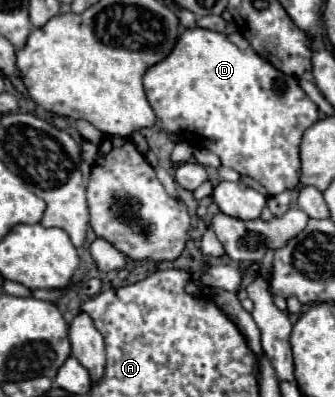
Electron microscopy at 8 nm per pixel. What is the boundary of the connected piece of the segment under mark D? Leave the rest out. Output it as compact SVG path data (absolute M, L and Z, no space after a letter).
M204 28L184 30L168 58L154 64L144 76L144 90L162 128L180 136L194 148L214 152L222 166L246 174L260 182L268 196L300 186L300 138L304 130L318 122L318 106L300 88L296 76L276 70L250 46L238 46L230 36Z

